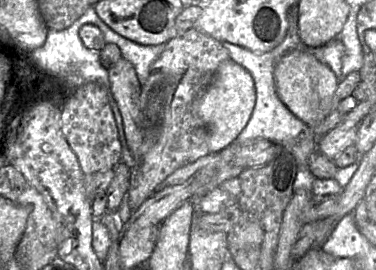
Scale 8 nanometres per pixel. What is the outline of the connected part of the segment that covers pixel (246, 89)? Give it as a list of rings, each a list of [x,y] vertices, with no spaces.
[[[232,59],[220,63],[213,80],[200,95],[199,116],[208,131],[210,153],[217,153],[235,141],[247,125],[256,103],[253,77]]]

